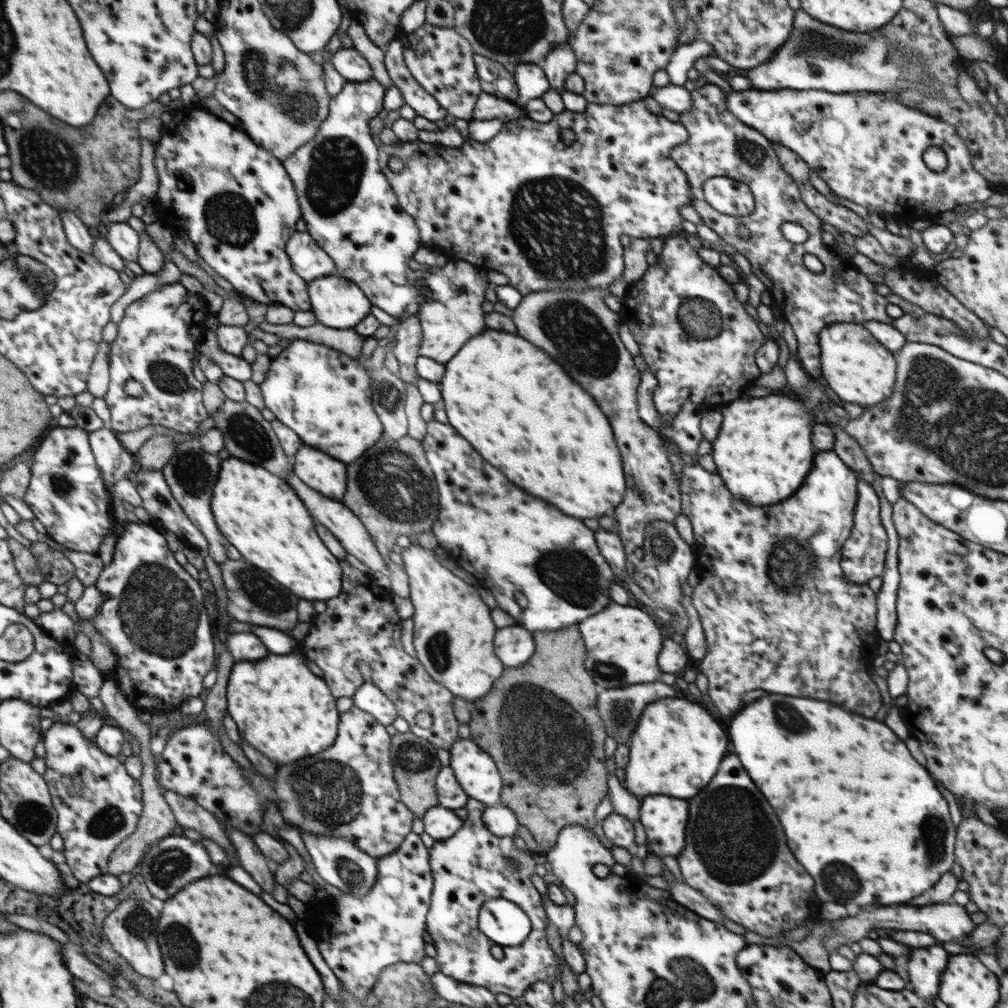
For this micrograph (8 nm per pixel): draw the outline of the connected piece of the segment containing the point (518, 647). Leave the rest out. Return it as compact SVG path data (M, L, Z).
M520 626L502 628L494 638L494 652L506 666L520 666L534 654L534 638Z

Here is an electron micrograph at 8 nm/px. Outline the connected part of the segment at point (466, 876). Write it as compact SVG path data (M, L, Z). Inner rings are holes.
M469 799L465 808L468 810L468 817L463 821L462 827L454 833L454 836L435 841L433 847L429 849L433 889L425 922L425 930L432 937L433 945L436 948L435 962L439 966L439 971L442 974L466 984L482 986L494 994L500 992L500 994L508 994L512 999L522 998L524 991L533 982L544 981L552 986L557 969L555 954L547 939L546 927L550 920L545 913L541 895L531 880L532 875L535 874L536 865L541 858L530 854L528 850L518 850L511 836L496 836L492 834L484 826L484 822L482 822L482 813L487 808L483 802L476 799ZM511 860L515 860L519 864L516 870L511 869L509 865ZM489 898L507 898L515 902L531 920L530 934L520 946L501 946L504 954L502 960L496 960L490 951L492 946L498 944L490 940L479 929L479 910Z

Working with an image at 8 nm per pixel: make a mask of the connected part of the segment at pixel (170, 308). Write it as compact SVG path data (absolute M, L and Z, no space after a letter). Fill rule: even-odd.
M178 281L149 292L125 308L123 319L117 323L118 335L110 346L109 387L104 396L111 412L110 426L116 433L152 424L185 435L208 418L202 404L202 383L192 374L192 354L196 348L190 326L194 312L204 310L204 302L198 295L188 292ZM131 378L144 387L140 398L126 394L126 382Z

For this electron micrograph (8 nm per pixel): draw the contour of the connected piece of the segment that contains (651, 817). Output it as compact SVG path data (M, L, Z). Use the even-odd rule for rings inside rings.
M656 795L641 800L639 821L656 856L678 857L683 852L688 820L689 806L684 799Z

